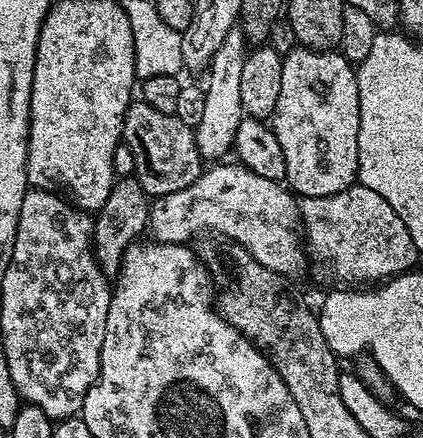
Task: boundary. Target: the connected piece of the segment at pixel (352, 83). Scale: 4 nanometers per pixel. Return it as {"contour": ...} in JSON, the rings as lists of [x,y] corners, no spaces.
{"contour":[[[298,46],[283,56],[283,86],[271,117],[273,138],[283,148],[288,187],[298,197],[330,196],[358,183],[359,86],[354,65],[340,51],[317,51]]]}

